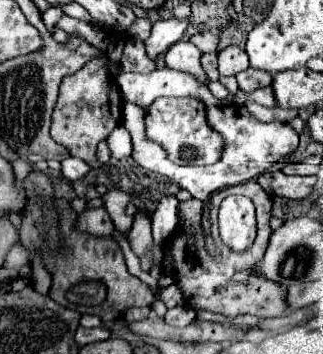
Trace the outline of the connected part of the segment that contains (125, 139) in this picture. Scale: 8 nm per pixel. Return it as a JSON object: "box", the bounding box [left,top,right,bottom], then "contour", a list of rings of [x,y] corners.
{"box":[107,125,133,161],"contour":[[[117,125],[117,129],[107,137],[107,145],[111,151],[111,159],[117,159],[117,161],[127,159],[133,151],[131,135],[127,133],[127,129],[123,125]]]}

